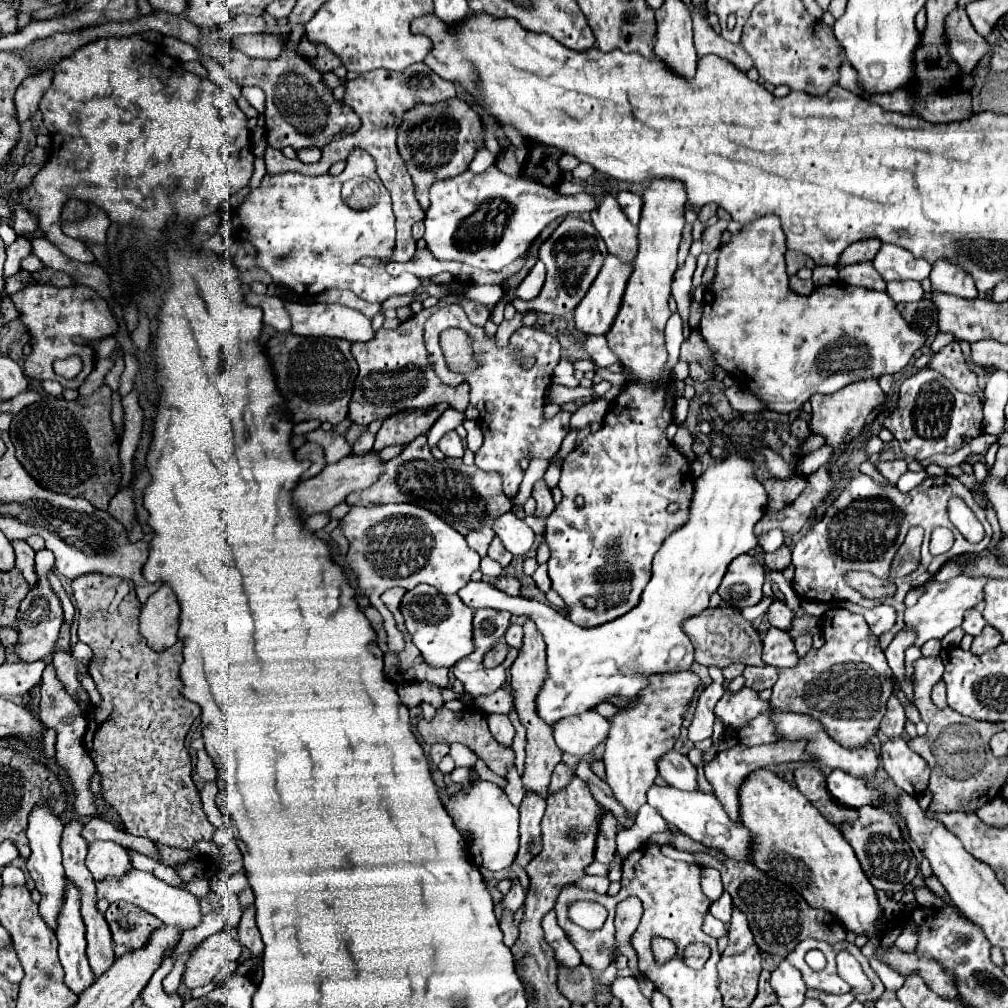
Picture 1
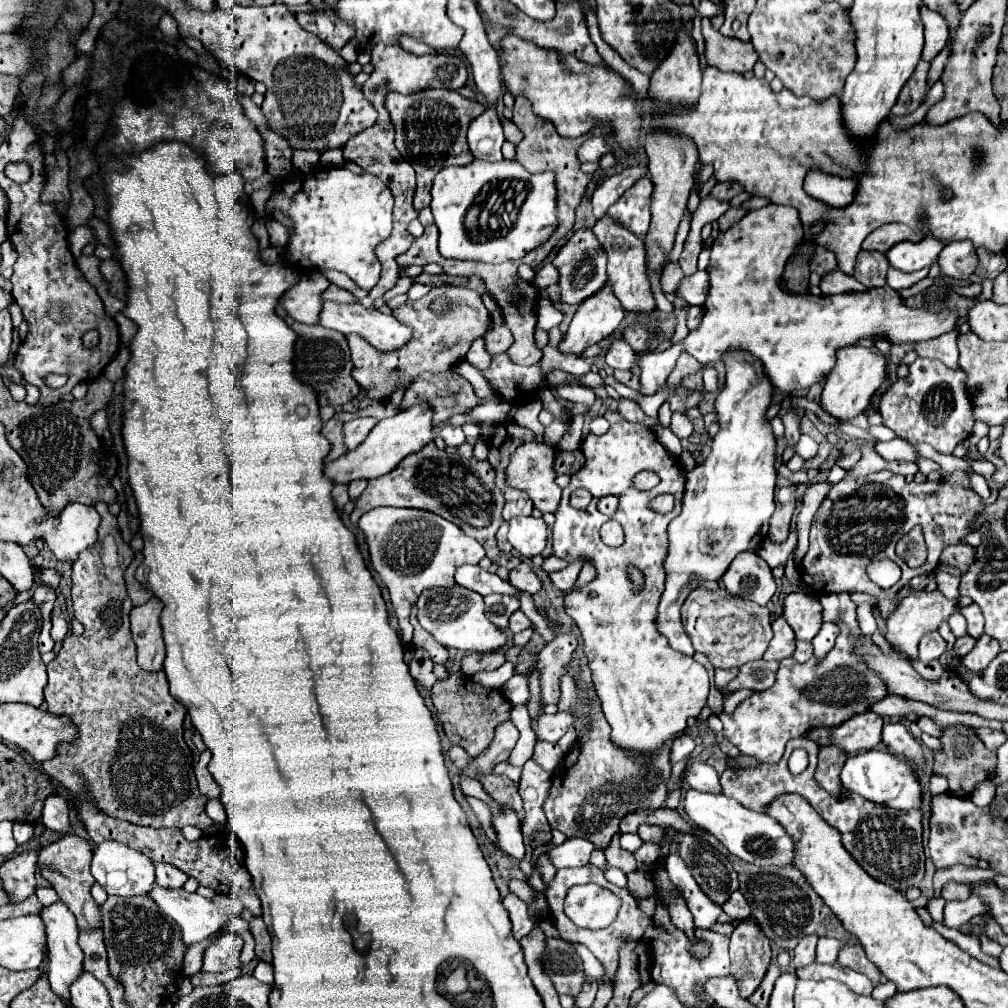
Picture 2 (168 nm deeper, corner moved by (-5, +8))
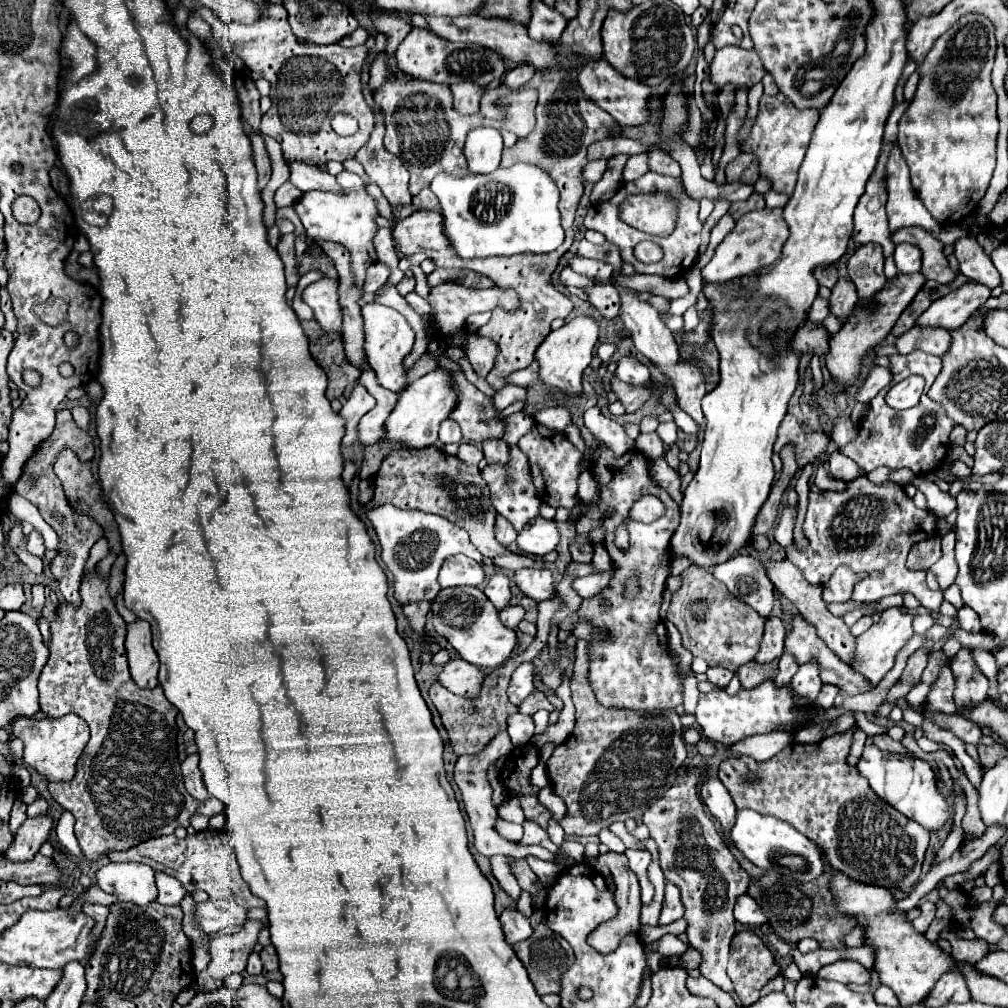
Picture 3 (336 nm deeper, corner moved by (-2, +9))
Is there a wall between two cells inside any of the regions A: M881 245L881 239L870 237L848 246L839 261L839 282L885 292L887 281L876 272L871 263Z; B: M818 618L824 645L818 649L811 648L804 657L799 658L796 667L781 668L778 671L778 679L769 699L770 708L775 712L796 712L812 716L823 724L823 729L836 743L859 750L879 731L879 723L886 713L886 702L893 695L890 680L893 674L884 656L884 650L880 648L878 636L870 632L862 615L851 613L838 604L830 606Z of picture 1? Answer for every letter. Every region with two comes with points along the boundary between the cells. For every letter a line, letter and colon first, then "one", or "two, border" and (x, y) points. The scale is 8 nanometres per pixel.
A: two, border (870, 262), (868, 260), (853, 262), (838, 267)
B: one

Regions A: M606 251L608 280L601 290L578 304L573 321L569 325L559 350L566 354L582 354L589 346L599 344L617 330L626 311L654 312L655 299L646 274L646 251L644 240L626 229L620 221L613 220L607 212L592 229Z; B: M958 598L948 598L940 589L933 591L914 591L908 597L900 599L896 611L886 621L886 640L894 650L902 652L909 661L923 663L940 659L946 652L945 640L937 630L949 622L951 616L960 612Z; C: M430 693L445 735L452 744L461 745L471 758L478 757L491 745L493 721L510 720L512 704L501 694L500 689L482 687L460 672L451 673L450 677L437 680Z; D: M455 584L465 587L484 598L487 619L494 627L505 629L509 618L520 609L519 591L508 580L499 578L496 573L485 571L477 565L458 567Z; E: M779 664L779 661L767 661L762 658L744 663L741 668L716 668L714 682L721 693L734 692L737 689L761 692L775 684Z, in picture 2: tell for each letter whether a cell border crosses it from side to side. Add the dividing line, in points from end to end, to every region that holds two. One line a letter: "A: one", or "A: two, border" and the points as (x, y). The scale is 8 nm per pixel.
A: two, border (607, 280), (612, 284), (613, 292), (625, 311)
B: two, border (936, 631), (932, 630), (926, 633), (919, 640), (917, 646), (918, 659)
C: one
D: two, border (484, 598), (491, 593), (511, 594), (517, 598)
E: two, border (738, 668), (736, 675), (724, 687), (719, 688)

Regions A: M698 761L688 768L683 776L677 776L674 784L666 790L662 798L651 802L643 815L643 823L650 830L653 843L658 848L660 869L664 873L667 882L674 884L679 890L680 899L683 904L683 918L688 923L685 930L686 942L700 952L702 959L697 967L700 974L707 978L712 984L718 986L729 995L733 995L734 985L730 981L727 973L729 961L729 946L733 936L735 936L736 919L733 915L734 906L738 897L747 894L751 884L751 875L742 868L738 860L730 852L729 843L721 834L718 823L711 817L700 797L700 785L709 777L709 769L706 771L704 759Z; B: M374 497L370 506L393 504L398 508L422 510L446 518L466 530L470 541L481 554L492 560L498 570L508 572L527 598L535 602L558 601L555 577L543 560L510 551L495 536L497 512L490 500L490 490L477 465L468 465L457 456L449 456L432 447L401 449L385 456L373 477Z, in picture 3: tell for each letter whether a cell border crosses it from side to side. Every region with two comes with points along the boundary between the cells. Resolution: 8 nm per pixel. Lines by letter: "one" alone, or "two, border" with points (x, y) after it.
A: one
B: two, border (546, 569), (526, 567), (518, 569), (511, 575)

